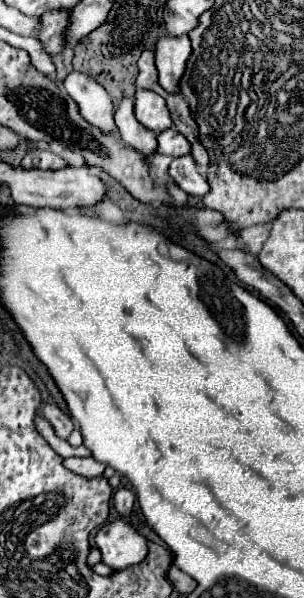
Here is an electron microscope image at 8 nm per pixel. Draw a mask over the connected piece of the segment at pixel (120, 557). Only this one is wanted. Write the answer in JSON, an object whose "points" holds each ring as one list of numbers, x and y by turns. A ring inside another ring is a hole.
{"points":[[123,518,105,524,95,534,95,544,101,552,101,562,113,570,125,570,141,564,149,554,147,540]]}

